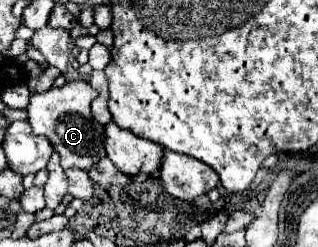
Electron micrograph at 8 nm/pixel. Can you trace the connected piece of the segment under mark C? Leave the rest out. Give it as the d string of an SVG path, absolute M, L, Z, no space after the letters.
M87 80L67 82L63 88L51 88L43 94L33 94L27 106L29 124L35 134L47 136L55 152L61 156L63 170L79 168L89 170L101 158L105 158L103 148L103 124L99 124L91 114L91 102L97 98L97 90Z

